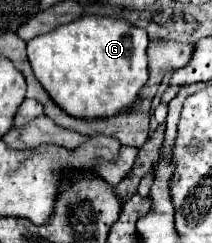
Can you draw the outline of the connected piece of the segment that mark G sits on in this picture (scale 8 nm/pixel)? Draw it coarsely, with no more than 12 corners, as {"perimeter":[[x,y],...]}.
{"perimeter":[[84,16],[28,42],[36,80],[74,118],[128,110],[148,36]]}

